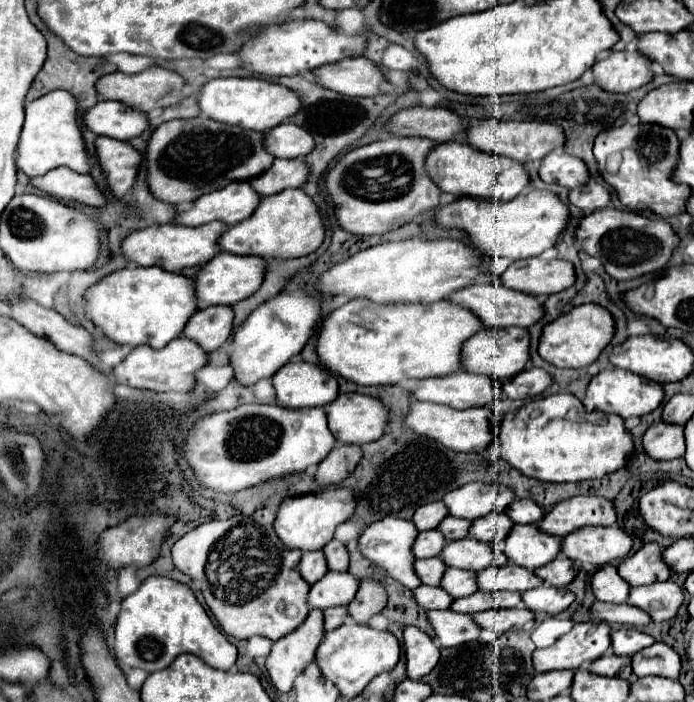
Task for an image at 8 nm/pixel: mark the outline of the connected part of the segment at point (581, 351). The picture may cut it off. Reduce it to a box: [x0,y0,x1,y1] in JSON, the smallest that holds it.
[537,305,613,369]

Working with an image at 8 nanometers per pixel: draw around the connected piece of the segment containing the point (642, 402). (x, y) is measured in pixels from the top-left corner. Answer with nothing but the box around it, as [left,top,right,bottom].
[583,369,663,419]

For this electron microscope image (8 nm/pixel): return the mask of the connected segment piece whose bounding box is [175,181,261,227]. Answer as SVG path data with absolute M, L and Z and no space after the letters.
M233 181L219 191L201 195L189 209L175 215L175 223L187 227L199 227L211 221L237 225L237 221L243 221L249 213L253 213L259 199L261 197L253 193L249 183Z

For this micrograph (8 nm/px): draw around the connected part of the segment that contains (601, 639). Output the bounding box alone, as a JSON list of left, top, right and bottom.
[533,623,609,673]

